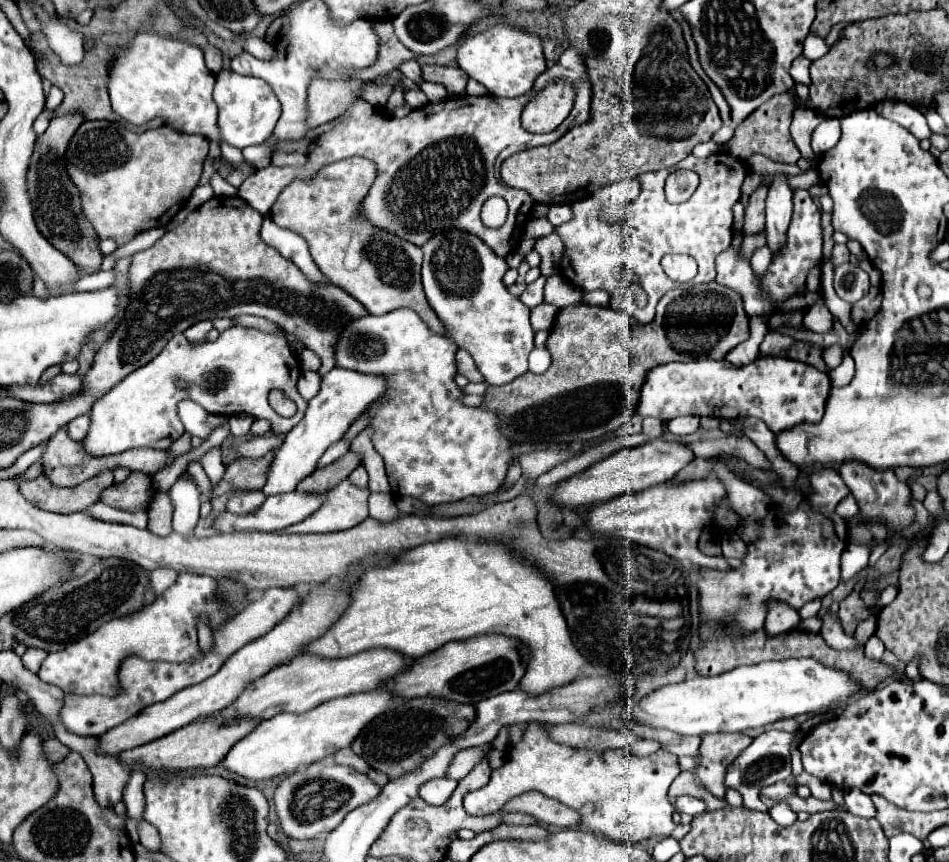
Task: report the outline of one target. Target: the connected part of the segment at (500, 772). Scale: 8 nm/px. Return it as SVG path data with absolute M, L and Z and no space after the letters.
M530 721L522 741L512 745L508 751L504 765L492 771L488 785L470 791L464 797L464 809L470 815L490 815L502 811L502 807L516 795L540 791L546 797L554 797L566 807L576 809L580 813L580 825L594 835L626 845L634 845L656 835L680 839L690 831L690 823L684 829L682 825L676 827L672 823L674 807L668 801L668 787L680 771L678 757L666 749L646 757L632 755L626 747L604 751L578 749L552 741L546 731L546 723Z

